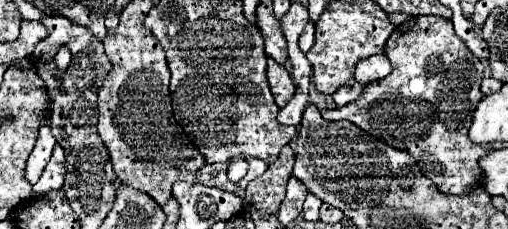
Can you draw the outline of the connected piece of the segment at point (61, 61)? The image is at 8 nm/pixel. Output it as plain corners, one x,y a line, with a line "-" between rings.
60,46
58,48
58,52
54,54
54,62
56,62
56,66
60,70
68,68
68,64
70,64
70,50
68,50
68,46

